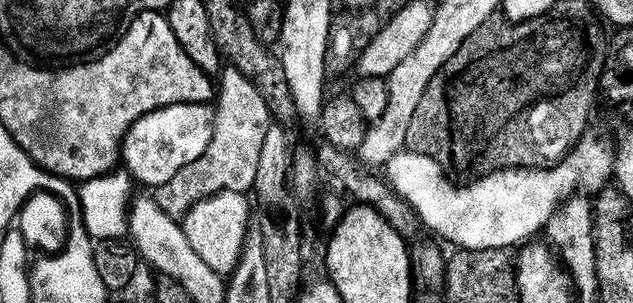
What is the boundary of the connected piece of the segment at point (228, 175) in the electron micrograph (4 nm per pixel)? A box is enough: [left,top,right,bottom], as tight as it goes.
[155,66,273,218]

